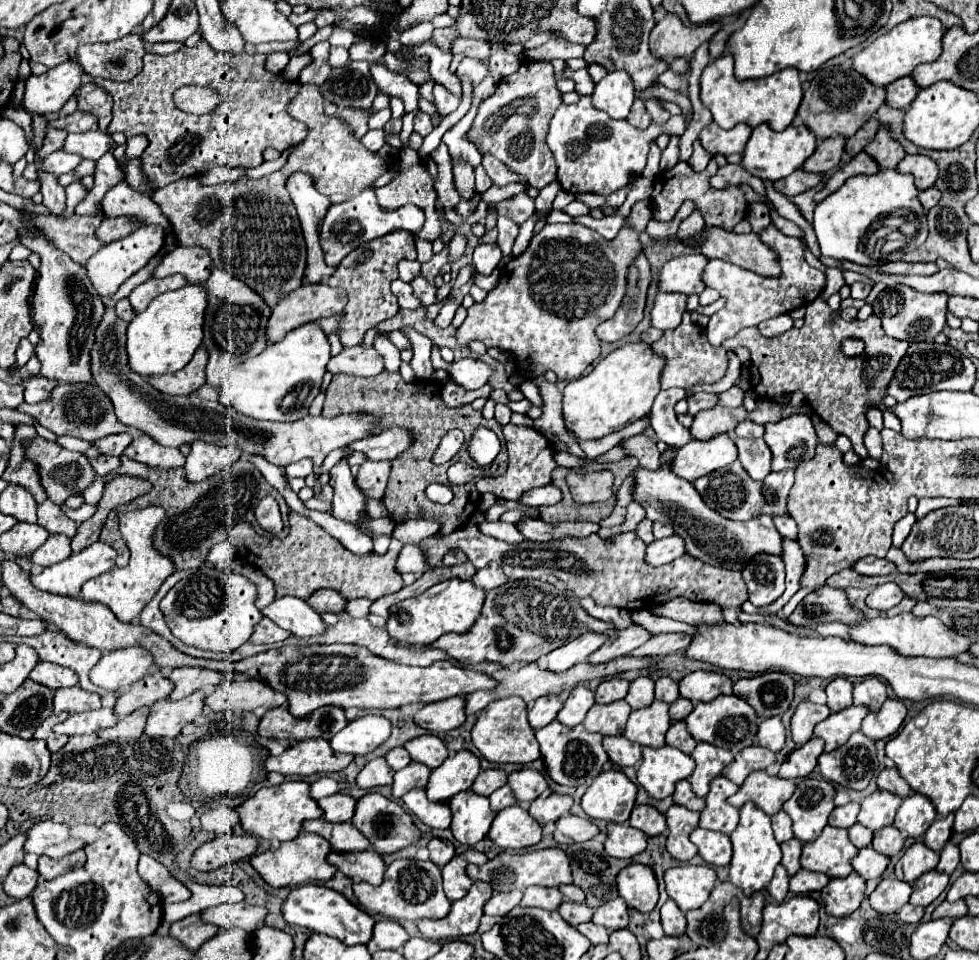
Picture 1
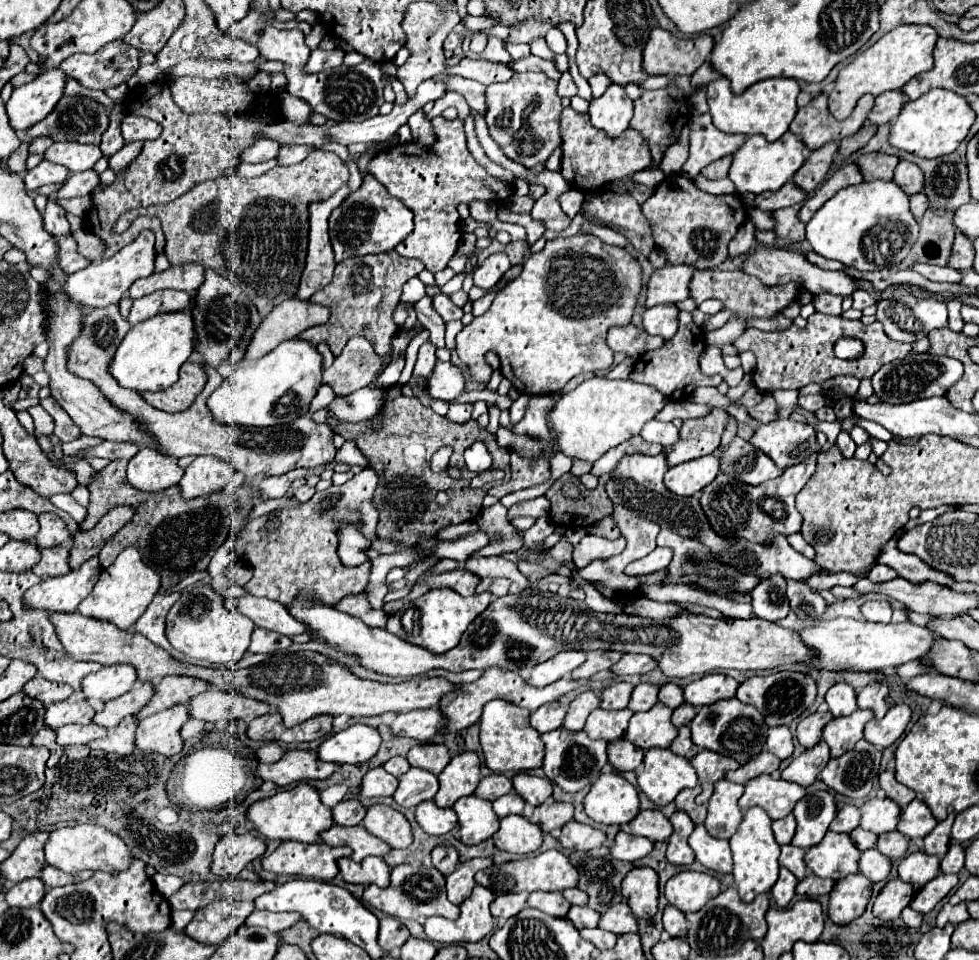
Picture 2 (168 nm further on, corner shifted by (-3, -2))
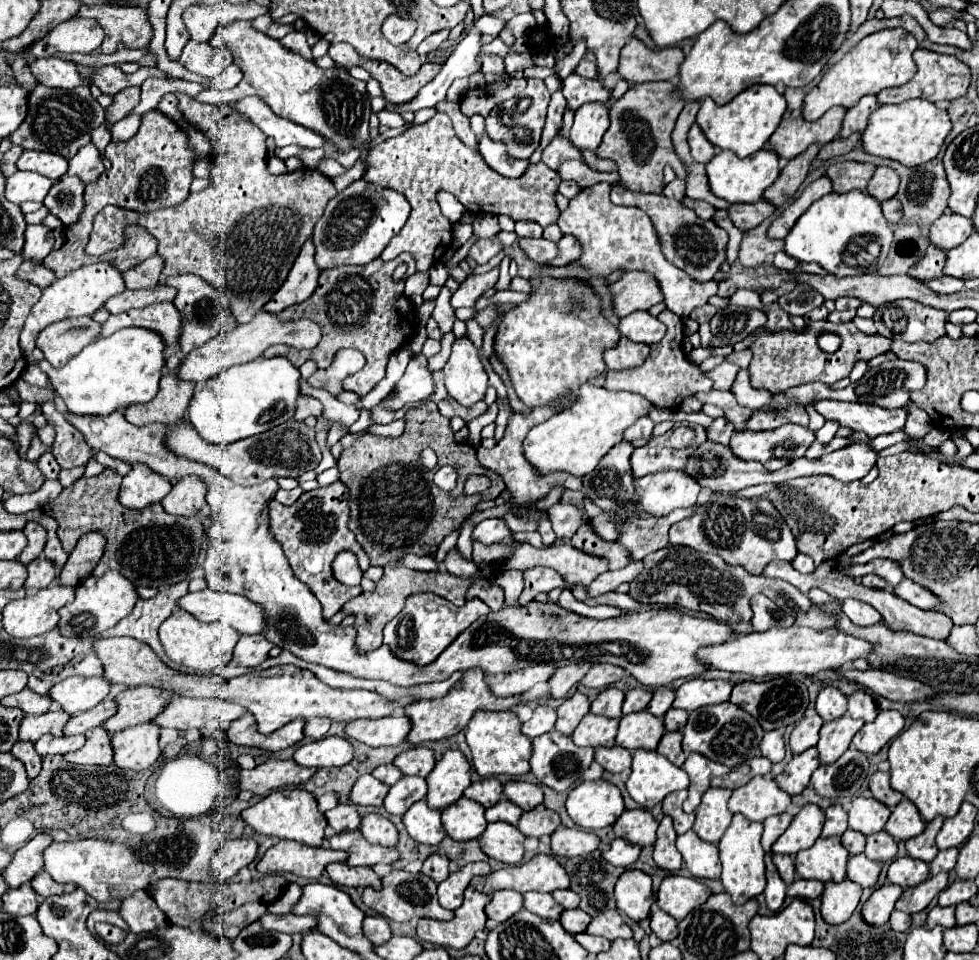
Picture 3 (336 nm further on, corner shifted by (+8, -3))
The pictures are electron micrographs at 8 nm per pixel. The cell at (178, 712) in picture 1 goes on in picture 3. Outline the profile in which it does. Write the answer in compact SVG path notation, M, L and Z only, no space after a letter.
M153 722L133 726L111 736L113 762L125 770L145 770L157 762L159 750L159 728Z

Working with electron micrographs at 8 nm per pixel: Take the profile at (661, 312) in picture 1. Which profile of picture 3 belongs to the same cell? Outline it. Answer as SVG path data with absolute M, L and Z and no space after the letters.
M635 312L635 314L625 316L619 322L617 330L621 336L625 336L633 342L643 342L643 344L655 344L665 334L663 322L659 322L655 316L651 316L647 312Z

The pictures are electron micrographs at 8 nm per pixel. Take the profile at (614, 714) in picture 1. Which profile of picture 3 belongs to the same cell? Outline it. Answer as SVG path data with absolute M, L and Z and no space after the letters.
M585 714L579 726L573 732L573 742L575 746L613 746L615 736L617 736L617 724L619 720L605 718L605 716L595 716L595 714Z

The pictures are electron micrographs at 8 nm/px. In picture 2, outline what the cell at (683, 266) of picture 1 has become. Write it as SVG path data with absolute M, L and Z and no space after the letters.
M668 265L656 269L648 281L646 307L660 303L678 303L690 297L690 279L694 265Z

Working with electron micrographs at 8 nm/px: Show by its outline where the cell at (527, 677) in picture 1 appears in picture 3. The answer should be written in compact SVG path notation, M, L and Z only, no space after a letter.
M467 670L463 674L463 678L457 684L453 684L453 688L449 690L449 694L445 698L417 700L417 702L405 706L405 716L411 720L411 730L405 738L405 742L417 746L417 744L427 742L427 740L441 740L441 738L455 736L457 732L461 732L469 724L469 720L473 718L473 714L477 710L511 710L517 704L519 704L517 696L495 698L491 694L491 690L487 688L487 684L483 682L481 670Z

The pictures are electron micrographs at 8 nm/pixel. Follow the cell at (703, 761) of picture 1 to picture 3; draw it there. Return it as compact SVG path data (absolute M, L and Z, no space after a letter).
M689 754L687 760L685 760L685 766L683 770L689 774L691 778L691 786L687 788L689 790L689 796L683 804L683 810L685 812L695 812L695 808L699 806L701 802L701 796L705 794L705 790L709 788L709 782L711 778L715 776L725 776L729 772L727 766L723 764L715 764L711 762L709 758L703 758L701 754Z

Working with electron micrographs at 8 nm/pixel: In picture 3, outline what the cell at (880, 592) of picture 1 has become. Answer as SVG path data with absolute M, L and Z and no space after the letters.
M845 600L841 610L857 626L871 626L881 622L879 612L873 606L867 606L865 602L859 602L859 600Z

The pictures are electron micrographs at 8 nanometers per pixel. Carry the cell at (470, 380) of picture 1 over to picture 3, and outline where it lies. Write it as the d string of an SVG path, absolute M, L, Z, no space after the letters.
M413 354L405 374L393 386L393 390L383 402L387 410L397 412L399 408L405 408L407 404L427 400L431 392L433 392L433 376L427 370L427 358L423 354Z

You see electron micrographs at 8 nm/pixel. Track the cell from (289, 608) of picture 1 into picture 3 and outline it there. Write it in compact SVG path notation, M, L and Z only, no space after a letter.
M205 588L201 592L189 592L177 600L177 606L189 612L199 622L227 622L239 634L263 632L263 610L239 594L213 592Z

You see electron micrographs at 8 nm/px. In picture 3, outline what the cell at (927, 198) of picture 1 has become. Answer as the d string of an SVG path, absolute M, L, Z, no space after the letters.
M891 198L891 200L883 202L883 204L881 204L881 210L883 210L883 216L887 218L887 222L889 222L891 226L893 226L893 224L897 224L897 222L899 222L899 218L903 216L901 204L899 204L899 200L895 200L895 198Z

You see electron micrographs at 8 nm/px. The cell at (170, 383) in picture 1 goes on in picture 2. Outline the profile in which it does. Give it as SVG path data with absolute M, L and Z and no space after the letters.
M186 361L186 365L182 365L182 373L180 373L180 379L168 387L168 389L162 389L162 391L148 391L148 393L142 393L142 397L162 409L162 411L182 411L182 409L188 409L194 399L200 395L200 391L204 389L206 385L206 371L204 371L204 363L192 363L192 361Z

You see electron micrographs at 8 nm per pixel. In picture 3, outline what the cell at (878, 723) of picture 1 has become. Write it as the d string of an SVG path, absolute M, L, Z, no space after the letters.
M895 710L879 712L879 716L865 724L853 738L853 746L863 754L877 754L889 740L893 740L903 730L903 716Z

